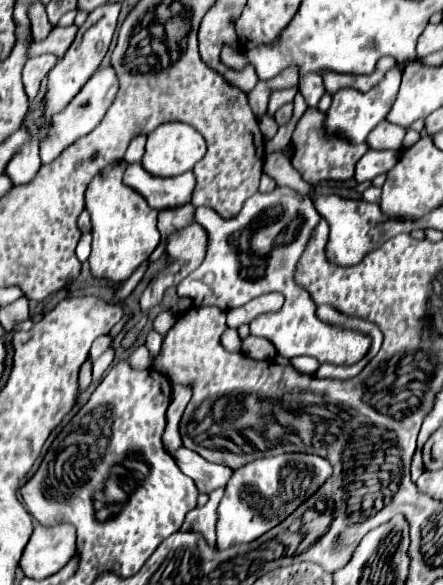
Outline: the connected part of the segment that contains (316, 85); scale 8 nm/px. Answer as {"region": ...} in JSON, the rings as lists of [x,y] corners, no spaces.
{"region":[[[309,74],[299,80],[299,90],[307,102],[307,106],[317,106],[321,96],[325,94],[325,84],[321,74]]]}

